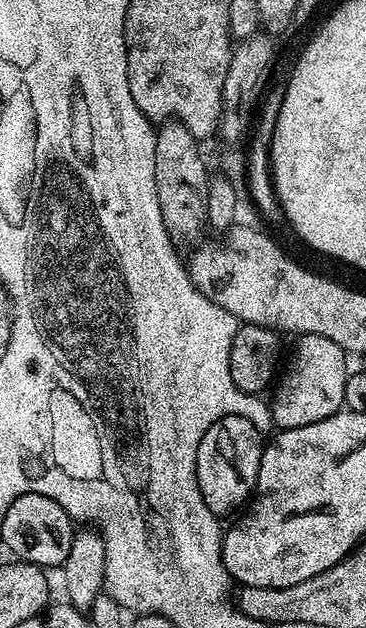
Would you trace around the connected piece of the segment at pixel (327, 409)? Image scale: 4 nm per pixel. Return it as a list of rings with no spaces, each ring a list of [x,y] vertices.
[[[304,333],[295,341],[298,342],[294,345],[294,354],[290,362],[288,357],[272,389],[274,398],[270,401],[270,413],[279,430],[320,423],[320,419],[328,419],[344,406],[344,383],[348,376],[346,350],[336,347],[336,343],[324,335]]]

